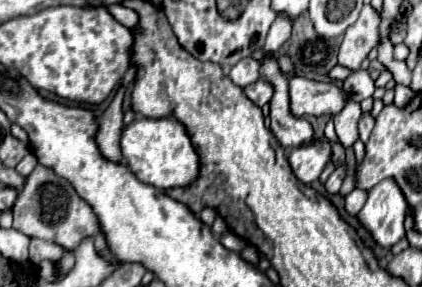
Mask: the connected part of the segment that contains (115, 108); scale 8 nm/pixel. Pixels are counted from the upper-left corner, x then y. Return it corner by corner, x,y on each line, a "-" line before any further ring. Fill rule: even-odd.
131,66
127,70
127,74
125,74
125,78
123,78
113,102
99,116
95,142
97,142
97,148
99,148
101,156
111,160
111,162
123,162
123,156
121,156
121,150
119,150
119,138
121,138
121,130
123,130
121,104
123,104
123,96
127,92
127,88
133,86
133,82
135,82
135,74
137,74
137,68

